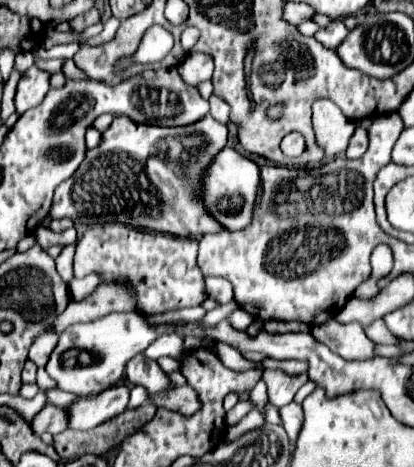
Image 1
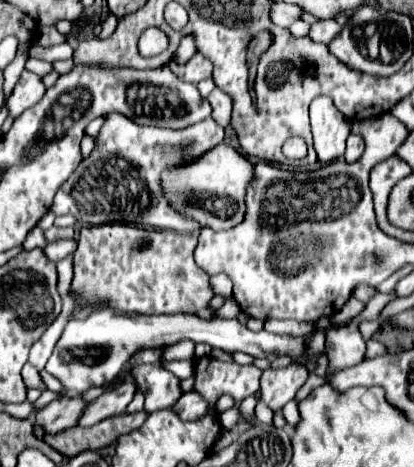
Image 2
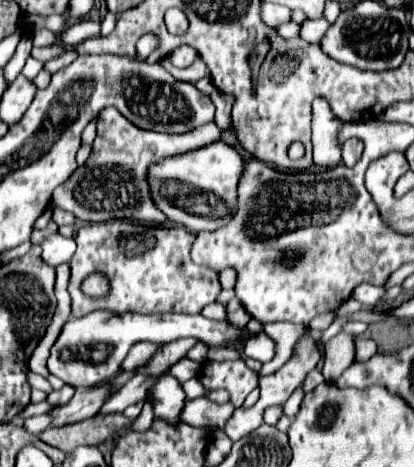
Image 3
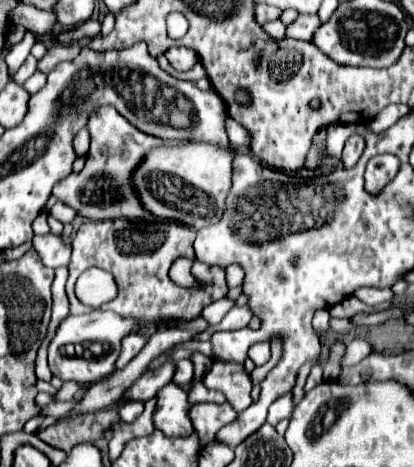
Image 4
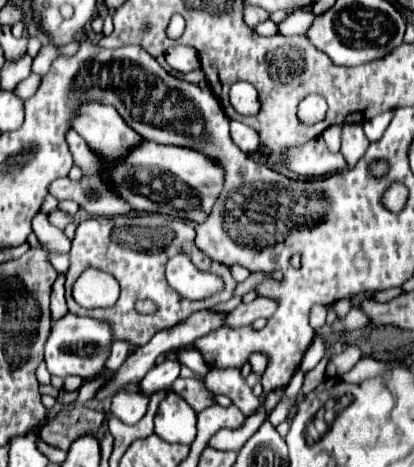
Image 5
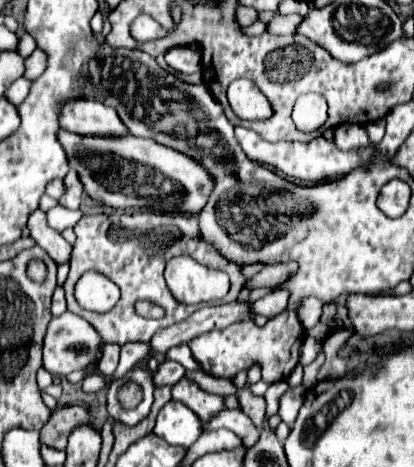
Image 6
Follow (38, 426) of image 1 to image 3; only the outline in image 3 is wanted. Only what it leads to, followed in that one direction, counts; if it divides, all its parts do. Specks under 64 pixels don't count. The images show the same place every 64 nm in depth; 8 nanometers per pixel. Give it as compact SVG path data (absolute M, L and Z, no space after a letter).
M112 382L98 384L96 388L78 390L68 404L56 406L50 412L50 416L54 418L52 426L64 426L64 424L92 418L96 412L100 412L100 404L104 404L104 400L108 400L108 396L112 396L112 392L114 392Z

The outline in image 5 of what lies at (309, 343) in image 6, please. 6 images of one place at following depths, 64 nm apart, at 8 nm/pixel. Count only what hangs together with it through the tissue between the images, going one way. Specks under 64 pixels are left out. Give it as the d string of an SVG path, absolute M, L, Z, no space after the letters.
M315 336L312 344L303 356L299 369L306 374L306 372L309 372L316 366L316 364L318 364L324 355L325 347L323 340L319 336Z

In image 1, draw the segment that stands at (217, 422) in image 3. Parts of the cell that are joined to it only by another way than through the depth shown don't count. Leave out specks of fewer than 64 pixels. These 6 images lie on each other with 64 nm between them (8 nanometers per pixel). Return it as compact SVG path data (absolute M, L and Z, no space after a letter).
M182 386L182 388L172 388L170 392L166 392L164 396L154 396L152 400L156 406L164 406L168 410L180 412L182 416L194 416L200 410L200 400L196 396L196 392L190 386Z

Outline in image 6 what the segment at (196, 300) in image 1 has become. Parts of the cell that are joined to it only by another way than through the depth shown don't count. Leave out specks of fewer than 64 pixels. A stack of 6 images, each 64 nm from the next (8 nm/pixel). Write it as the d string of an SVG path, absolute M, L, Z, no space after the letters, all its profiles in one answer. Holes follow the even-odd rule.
M100 212L100 214L84 216L74 226L74 232L76 232L76 244L72 250L70 274L64 284L67 309L86 318L96 328L96 332L100 332L104 342L116 342L116 344L126 344L130 340L150 342L150 338L156 334L156 330L178 324L180 320L186 320L196 310L196 308L180 306L172 298L170 290L166 288L164 276L162 276L168 260L178 254L190 254L200 264L204 264L208 268L220 268L230 276L230 292L226 294L226 298L222 298L222 302L236 300L240 290L246 284L246 276L240 272L240 268L236 264L232 264L230 260L224 260L224 256L220 256L220 252L216 252L212 248L212 244L208 244L200 236L198 216L192 216L192 214L184 216L184 212L178 212L178 214L170 214L170 212L104 214L104 212ZM88 270L96 270L96 272L108 276L110 280L114 280L116 286L120 286L122 296L120 296L118 304L106 314L84 310L84 308L80 308L80 304L74 298L74 286L80 280L80 276ZM138 300L150 300L150 302L162 306L166 310L166 316L162 320L140 318L134 310L134 304Z

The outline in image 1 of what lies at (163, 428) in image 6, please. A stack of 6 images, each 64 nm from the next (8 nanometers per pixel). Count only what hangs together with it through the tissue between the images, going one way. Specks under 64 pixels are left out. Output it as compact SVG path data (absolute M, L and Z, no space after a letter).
M136 356L128 362L126 376L132 384L138 384L138 386L146 388L150 400L156 394L172 390L172 382L170 382L168 374L158 366L158 362L146 360L144 356Z

